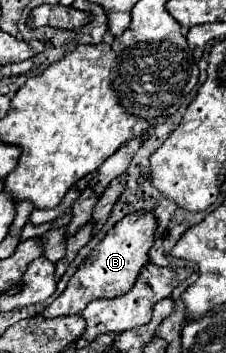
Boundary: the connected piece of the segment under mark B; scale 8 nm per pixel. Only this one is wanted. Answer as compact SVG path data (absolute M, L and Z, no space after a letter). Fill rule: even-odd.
M134 212L124 216L96 248L90 252L90 258L76 270L76 274L70 278L66 290L42 312L44 318L56 318L66 314L80 314L92 300L98 298L116 298L126 294L140 270L148 264L148 252L154 244L154 232L156 232L156 216L152 212Z

